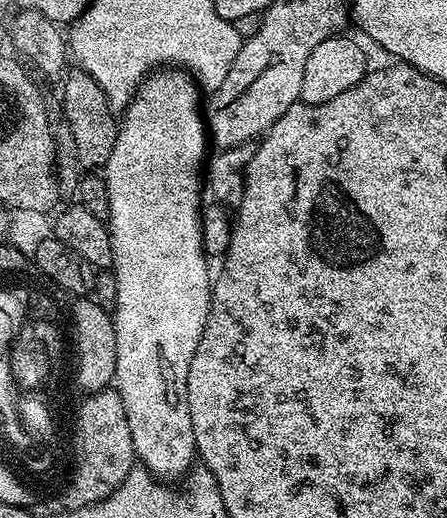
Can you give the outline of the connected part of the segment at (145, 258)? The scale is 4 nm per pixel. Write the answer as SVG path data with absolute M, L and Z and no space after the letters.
M160 67L152 72L143 84L140 85L137 92L135 92L134 99L127 105L127 108L122 110L121 120L118 122L118 129L116 131L116 142L113 143L112 154L101 169L101 176L105 187L107 188L107 195L109 197L109 211L107 212L107 220L105 222L109 235L111 236L111 250L113 251L113 259L111 260L111 269L117 279L117 299L115 300L115 307L113 316L115 319L115 330L117 331L117 367L115 368L115 389L121 395L121 403L125 403L125 419L129 419L129 435L133 435L133 447L135 448L135 455L138 464L159 479L167 479L163 477L179 477L182 478L184 474L192 468L193 462L196 460L197 454L195 452L195 436L193 435L193 419L189 415L189 403L187 402L187 380L189 379L189 363L193 359L193 355L197 351L197 343L201 343L201 331L205 331L205 323L209 315L209 307L211 306L211 287L213 284L212 274L207 274L208 258L203 252L203 240L201 239L201 227L199 226L199 211L201 202L199 202L199 189L201 193L201 170L205 165L205 158L208 156L207 145L209 149L209 130L205 124L204 114L201 112L201 101L199 105L199 97L201 98L201 90L194 80L184 70L178 67Z

